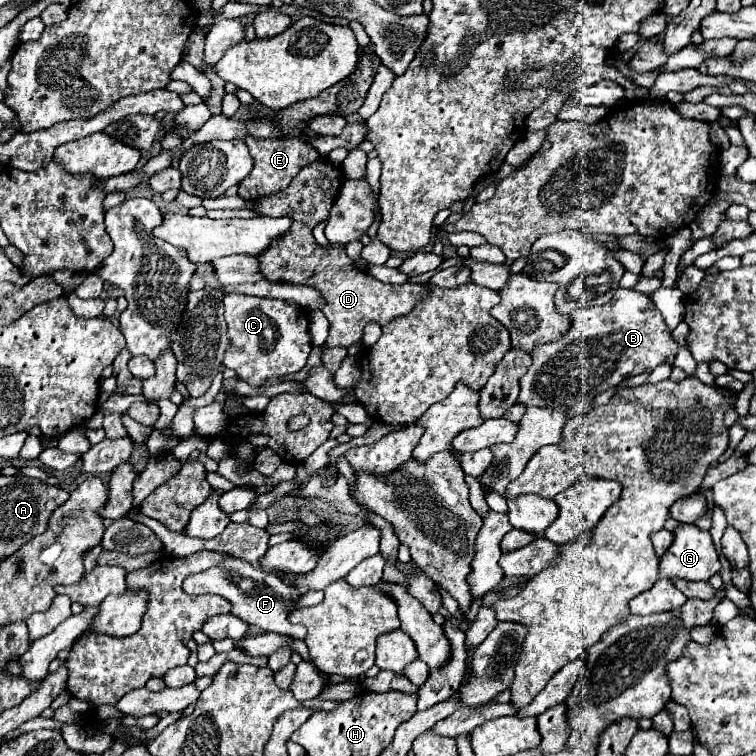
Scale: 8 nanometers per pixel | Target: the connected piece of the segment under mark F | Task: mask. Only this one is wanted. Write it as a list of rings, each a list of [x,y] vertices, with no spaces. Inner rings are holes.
[[[229,555],[229,559],[225,559],[219,567],[189,575],[183,581],[183,589],[189,595],[205,595],[205,593],[215,593],[221,595],[225,599],[229,599],[233,603],[231,613],[241,617],[243,621],[263,629],[263,631],[273,631],[279,635],[289,635],[295,639],[304,640],[307,635],[307,629],[301,625],[293,625],[289,623],[287,615],[297,609],[297,599],[299,595],[293,595],[293,587],[289,587],[287,581],[275,577],[275,575],[267,575],[261,573],[259,569],[255,569],[251,563],[237,559],[233,555]]]

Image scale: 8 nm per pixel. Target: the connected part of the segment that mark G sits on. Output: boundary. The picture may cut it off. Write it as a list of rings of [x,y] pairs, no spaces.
[[[683,525],[675,529],[673,545],[661,557],[659,577],[671,581],[709,581],[719,569],[721,563],[711,535],[695,525]]]

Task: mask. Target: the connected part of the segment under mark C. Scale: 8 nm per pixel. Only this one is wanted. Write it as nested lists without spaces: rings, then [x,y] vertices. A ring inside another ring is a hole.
[[[229,293],[223,299],[225,303],[225,321],[227,321],[227,335],[229,335],[229,349],[225,353],[223,365],[233,369],[243,381],[253,387],[263,385],[271,377],[285,377],[305,367],[305,361],[311,351],[309,339],[309,315],[299,305],[289,305],[283,299],[269,299],[269,297],[251,297],[251,295],[237,295]]]

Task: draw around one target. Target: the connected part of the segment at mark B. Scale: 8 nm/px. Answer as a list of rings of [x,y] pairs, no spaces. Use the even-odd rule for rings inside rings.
[[[619,287],[609,303],[599,307],[581,307],[571,313],[571,319],[571,329],[559,341],[537,345],[533,349],[533,365],[521,379],[521,393],[517,403],[523,403],[527,407],[573,407],[577,403],[589,403],[601,391],[621,383],[621,379],[653,369],[665,359],[673,359],[677,353],[677,343],[671,337],[665,337],[665,323],[655,303],[631,289]]]

